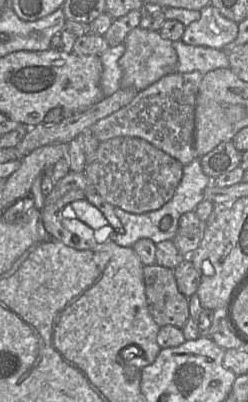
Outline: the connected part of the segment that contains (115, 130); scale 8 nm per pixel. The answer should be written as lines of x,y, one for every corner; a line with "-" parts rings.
199,71
169,73
148,88
139,91
128,105
97,121
90,130
99,142
121,136
144,139
186,166
197,159
195,109
203,76

